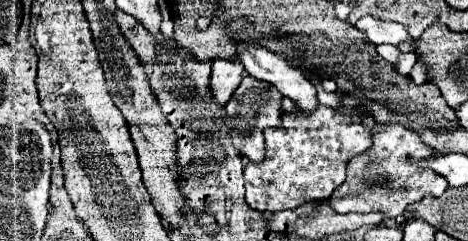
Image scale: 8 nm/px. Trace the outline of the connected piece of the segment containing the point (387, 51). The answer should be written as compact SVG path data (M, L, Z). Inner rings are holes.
M378 45L378 55L384 61L388 61L394 69L398 69L398 55L400 55L398 47L394 47L394 45Z

